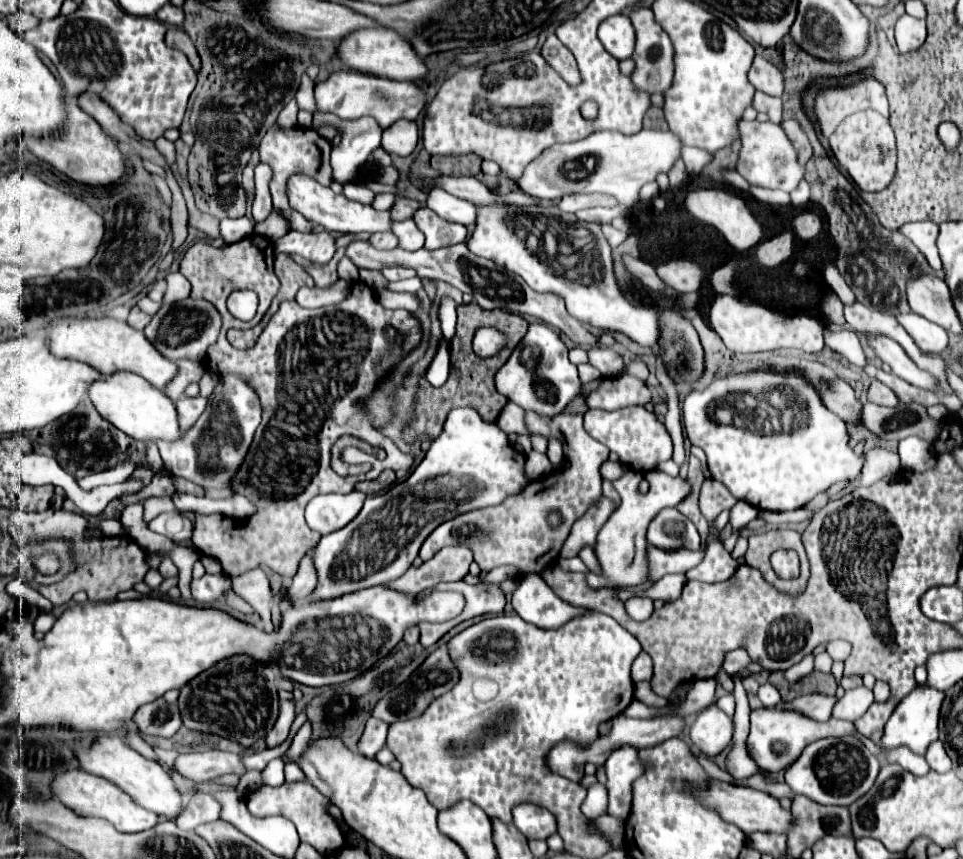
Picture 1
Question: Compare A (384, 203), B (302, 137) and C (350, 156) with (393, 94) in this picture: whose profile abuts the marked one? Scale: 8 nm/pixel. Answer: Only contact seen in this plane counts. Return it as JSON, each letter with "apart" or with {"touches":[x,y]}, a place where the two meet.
{"A":"apart","B":"apart","C":{"touches":[352,119]}}

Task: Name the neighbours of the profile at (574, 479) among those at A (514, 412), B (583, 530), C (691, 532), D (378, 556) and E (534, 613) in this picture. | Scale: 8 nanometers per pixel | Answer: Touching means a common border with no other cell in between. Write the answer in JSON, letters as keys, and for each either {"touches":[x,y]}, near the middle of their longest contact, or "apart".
{"A":{"touches":[526,423]},"B":{"touches":[575,521]},"C":"apart","D":{"touches":[469,511]},"E":{"touches":[530,574]}}

